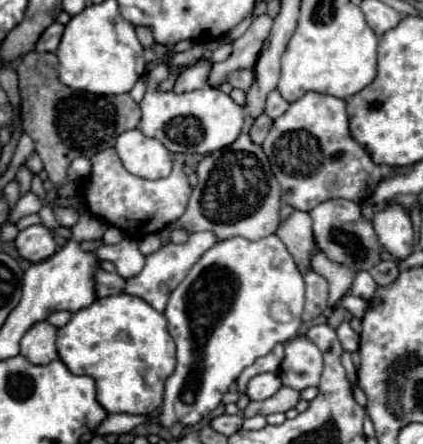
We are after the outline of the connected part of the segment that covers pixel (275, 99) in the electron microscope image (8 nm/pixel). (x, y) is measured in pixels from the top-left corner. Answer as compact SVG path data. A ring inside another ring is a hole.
M274 90L272 94L268 94L268 100L266 100L266 106L264 106L264 114L270 116L272 120L276 120L278 116L282 116L286 110L288 110L288 102Z

